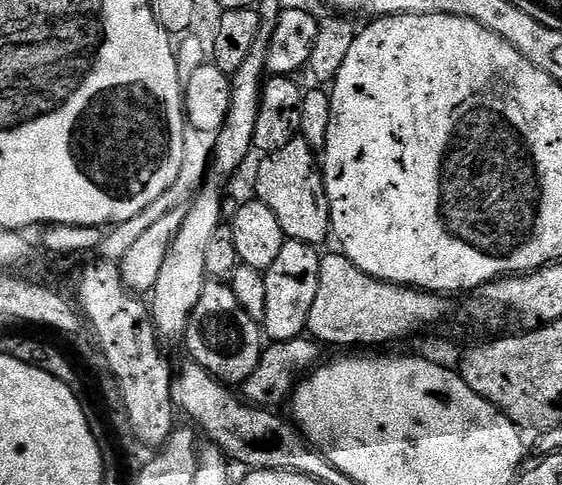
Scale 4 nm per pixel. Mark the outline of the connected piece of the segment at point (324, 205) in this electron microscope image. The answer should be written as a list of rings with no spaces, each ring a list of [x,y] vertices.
[[[297,138],[286,142],[282,150],[267,153],[261,160],[264,161],[254,168],[258,174],[255,199],[274,210],[274,218],[278,218],[278,226],[282,226],[287,239],[320,246],[324,239],[329,239],[332,219],[317,153],[305,140]]]

